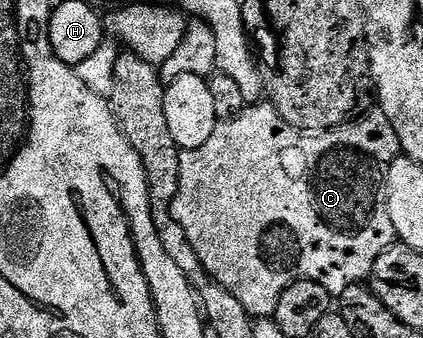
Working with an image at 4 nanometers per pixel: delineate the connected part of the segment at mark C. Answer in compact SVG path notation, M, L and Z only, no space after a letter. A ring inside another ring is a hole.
M261 102L245 107L240 115L233 120L217 123L214 134L210 134L207 142L202 146L181 151L180 177L178 178L178 194L172 203L172 213L177 222L186 230L186 238L190 246L194 246L194 254L198 254L198 262L210 274L212 280L219 282L253 318L272 318L276 315L278 298L282 298L284 291L294 282L309 280L318 282L333 297L343 297L344 291L350 287L367 281L372 274L374 262L393 244L397 243L394 222L390 222L390 210L388 199L384 193L386 174L390 166L401 155L398 134L394 134L394 126L386 118L386 114L379 110L369 111L367 114L347 123L342 128L333 128L326 132L302 132L298 128L292 128L281 118L276 109L267 102Z

